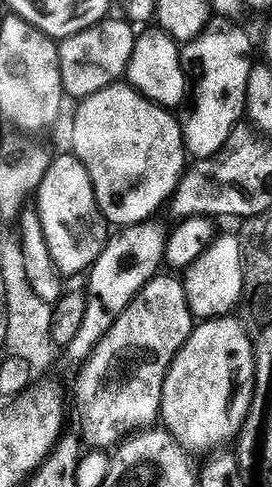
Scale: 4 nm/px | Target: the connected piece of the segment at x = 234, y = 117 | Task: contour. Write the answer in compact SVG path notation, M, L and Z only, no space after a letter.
M208 28L181 49L181 63L187 72L187 100L181 113L183 147L195 161L215 159L225 149L234 128L245 117L247 88L253 58L251 37L243 29Z

